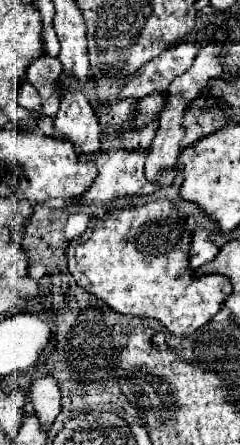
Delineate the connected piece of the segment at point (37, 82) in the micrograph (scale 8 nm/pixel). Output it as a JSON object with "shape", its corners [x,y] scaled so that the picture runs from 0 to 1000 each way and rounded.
{"shape":[[[179,121],[138,135],[104,171],[163,202],[163,216],[179,229],[171,256],[213,265],[238,256],[238,243],[246,243],[246,216],[221,216],[221,189],[246,166],[254,166],[254,139],[229,126]]]}

